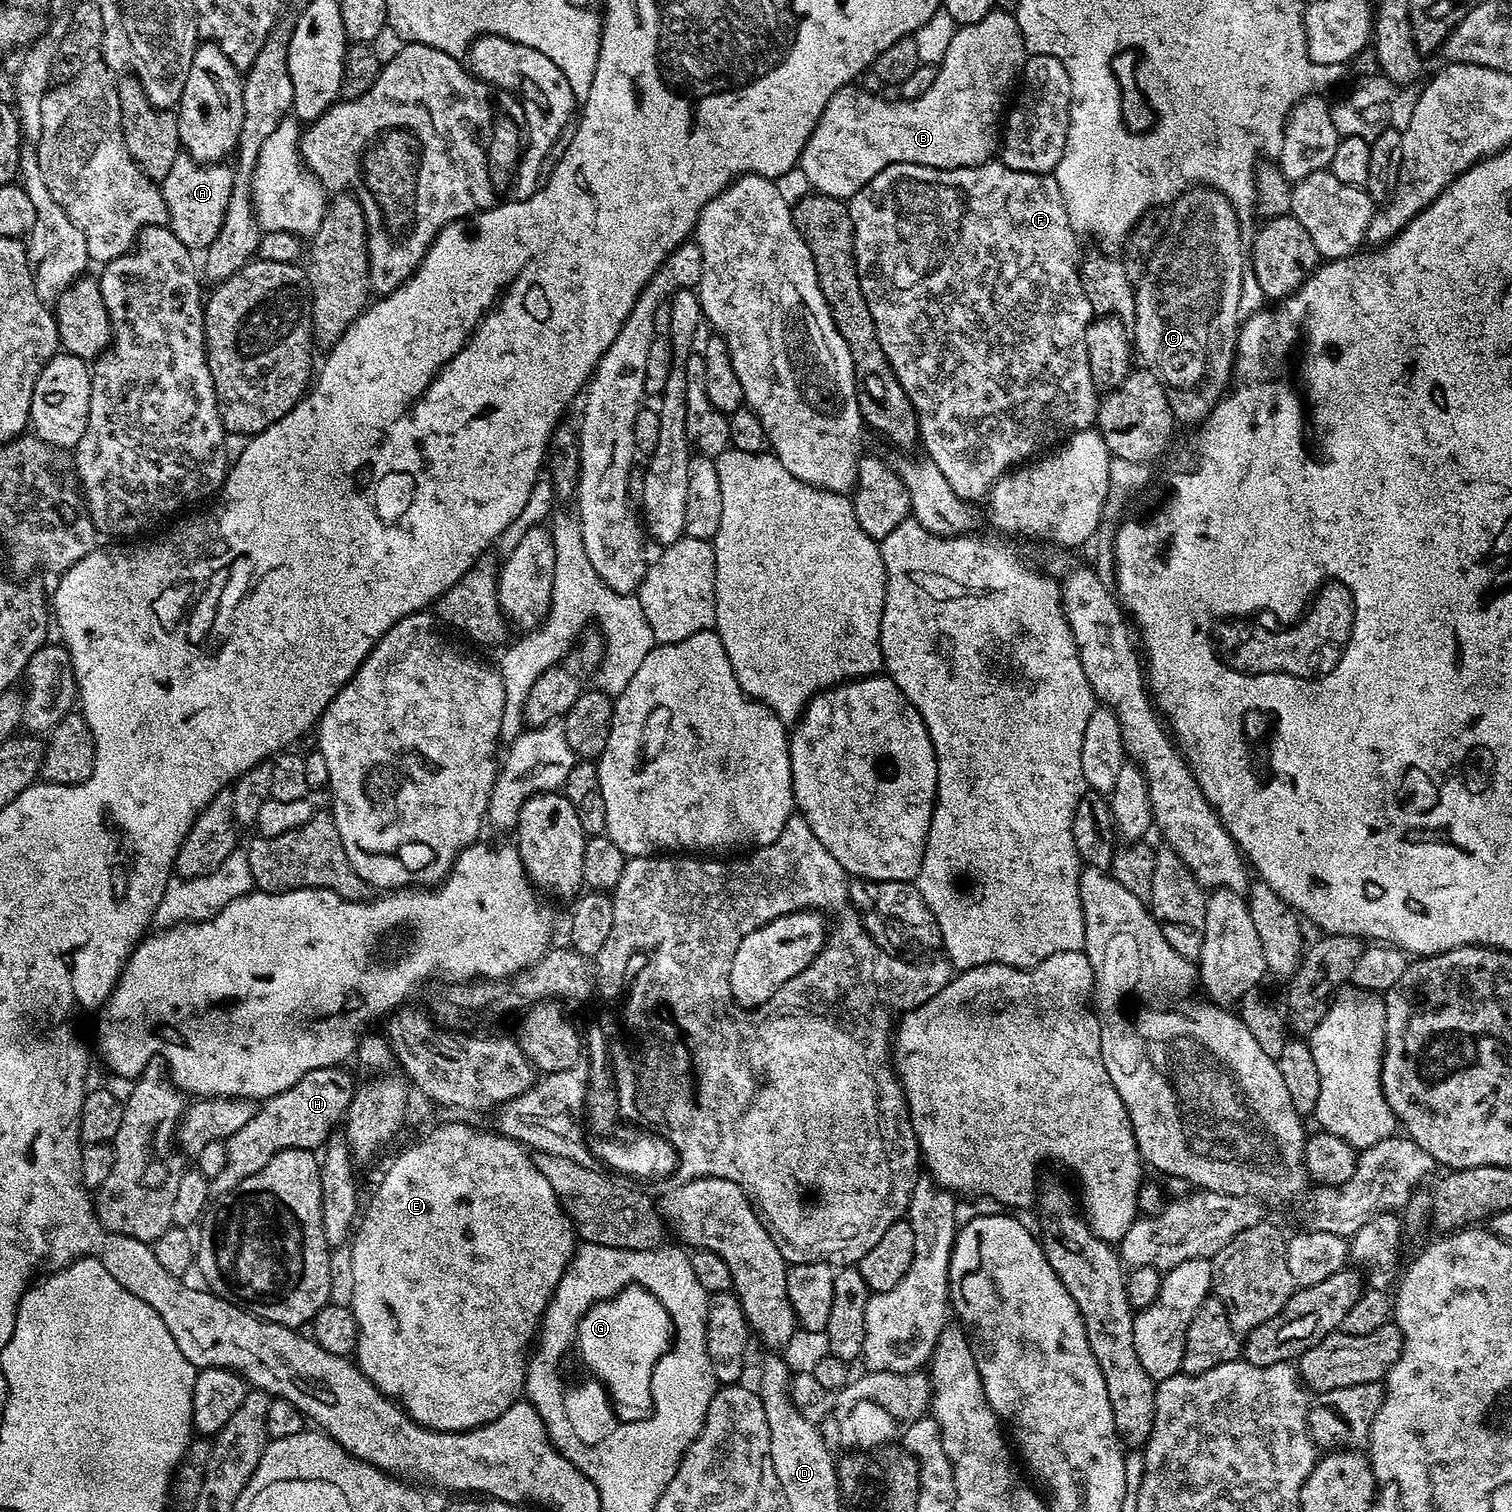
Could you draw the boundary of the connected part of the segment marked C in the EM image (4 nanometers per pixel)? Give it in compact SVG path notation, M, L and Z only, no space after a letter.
M1188 186L1188 197L1176 205L1172 229L1165 245L1156 249L1152 263L1145 263L1134 281L1136 316L1130 330L1134 352L1142 359L1143 367L1158 378L1164 388L1173 417L1184 424L1199 425L1207 420L1212 407L1224 395L1232 374L1236 351L1238 323L1241 321L1240 293L1246 282L1246 262L1240 250L1241 217L1232 209L1232 203L1216 187Z

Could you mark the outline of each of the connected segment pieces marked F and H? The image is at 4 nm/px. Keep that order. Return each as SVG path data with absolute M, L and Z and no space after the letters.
M999 162L976 164L972 168L935 168L934 166L918 166L917 164L887 164L878 174L874 174L862 185L859 190L847 201L848 213L852 219L852 233L854 234L854 250L856 251L856 269L858 270L858 282L862 286L862 294L866 298L866 306L870 306L870 318L874 318L874 326L878 334L878 342L882 342L882 350L906 394L916 411L916 423L918 436L924 440L923 451L929 460L942 470L942 478L950 482L950 488L963 500L969 502L983 501L988 492L996 484L1000 476L1013 471L1017 466L1031 461L1041 450L1051 449L1061 443L1073 432L1081 432L1083 428L1092 428L1096 422L1096 409L1098 407L1098 389L1090 374L1090 362L1086 354L1086 330L1094 318L1090 298L1082 290L1080 281L1080 269L1078 267L1078 255L1076 256L1076 240L1078 234L1072 229L1070 218L1066 214L1066 206L1062 202L1062 194L1058 190L1058 182L1052 174L1034 174L1022 170L1010 170L1010 166Z
M335 1067L310 1071L294 1086L263 1101L255 1116L224 1142L225 1169L209 1181L209 1195L214 1198L225 1196L246 1178L258 1174L274 1154L284 1149L313 1151L323 1147L347 1112L356 1089L355 1083L352 1084L344 1070Z

